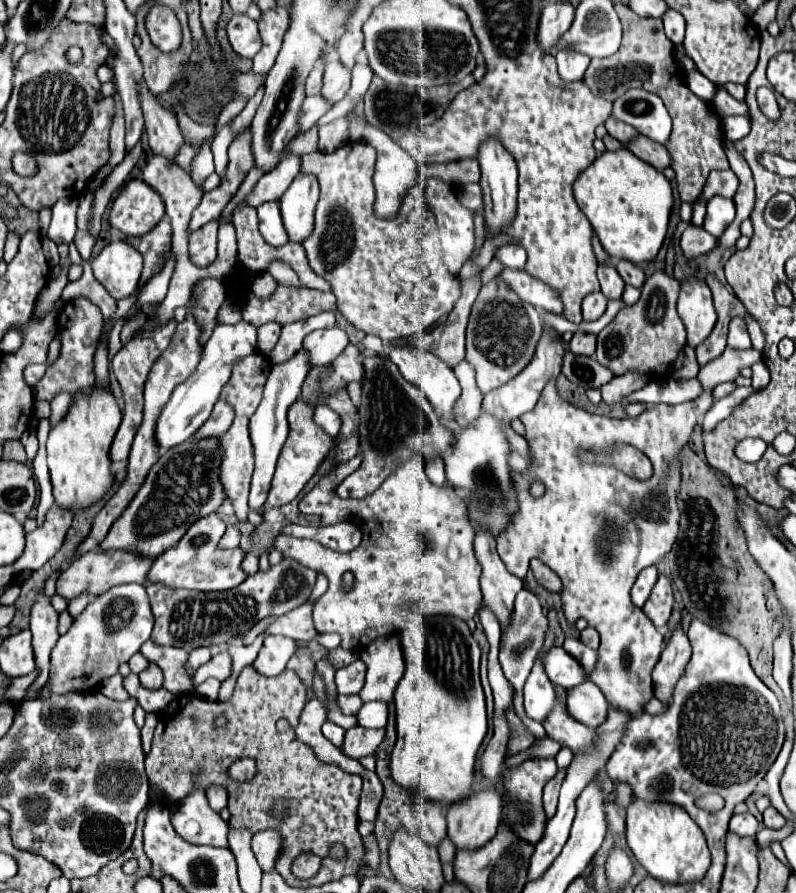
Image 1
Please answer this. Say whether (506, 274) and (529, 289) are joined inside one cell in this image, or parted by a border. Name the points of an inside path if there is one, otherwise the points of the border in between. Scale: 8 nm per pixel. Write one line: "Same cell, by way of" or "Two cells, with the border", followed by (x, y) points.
Same cell, by way of (523, 290)

